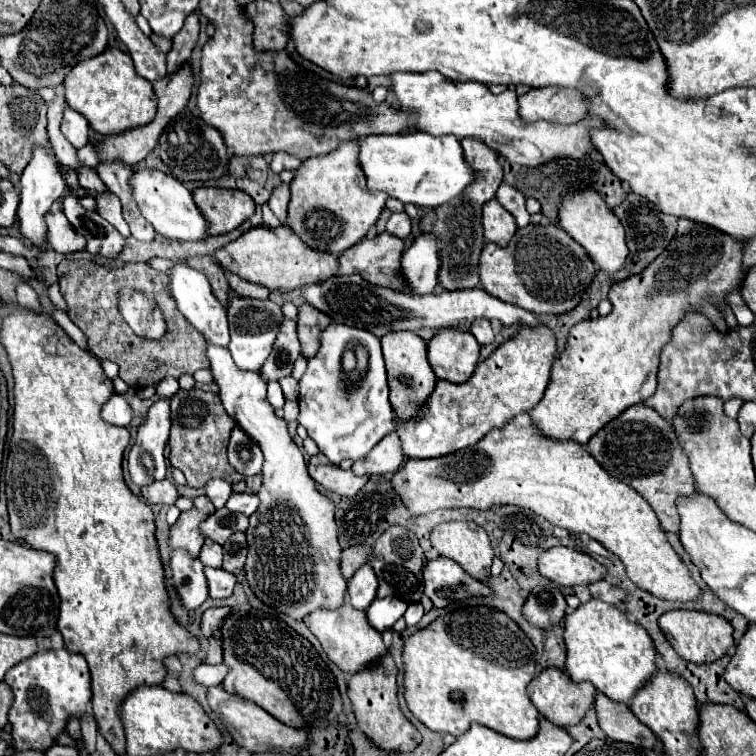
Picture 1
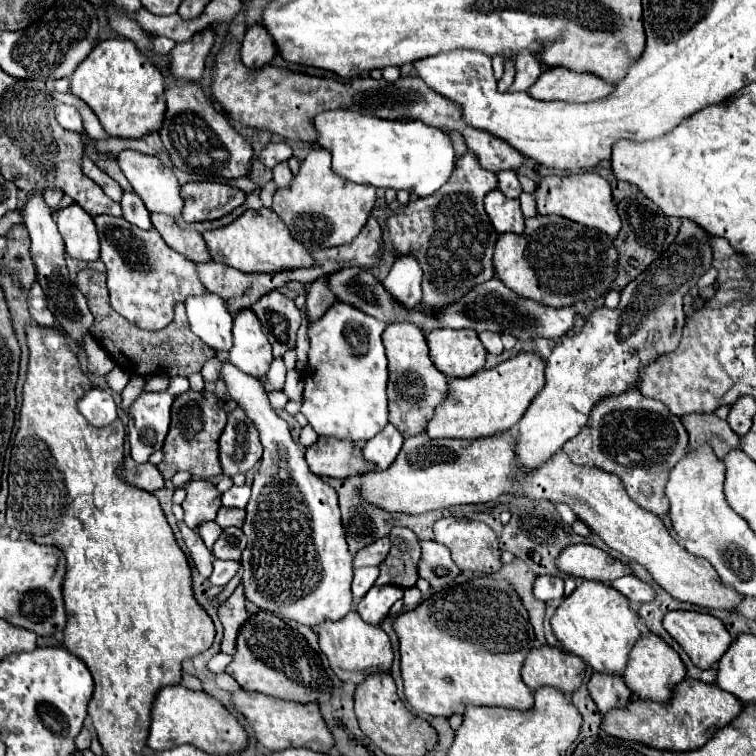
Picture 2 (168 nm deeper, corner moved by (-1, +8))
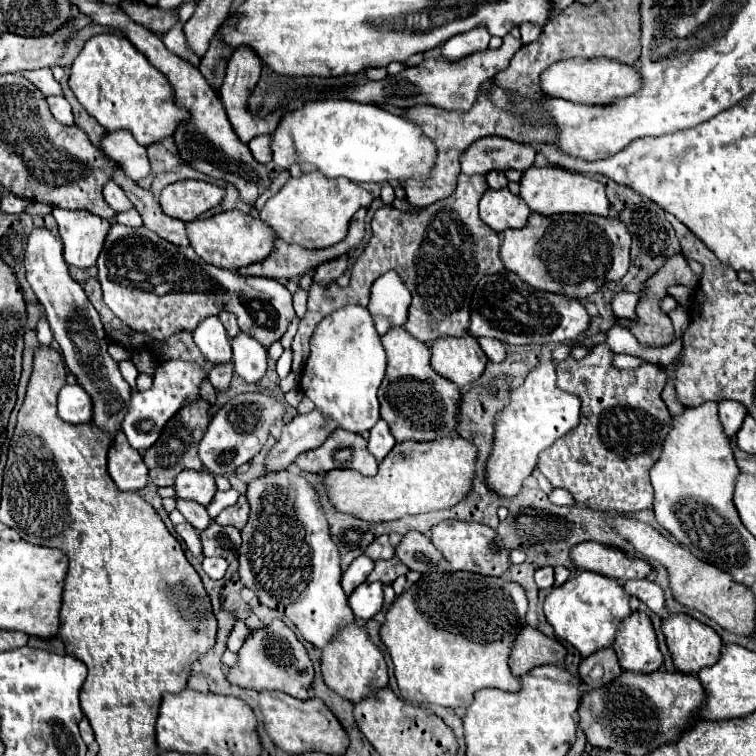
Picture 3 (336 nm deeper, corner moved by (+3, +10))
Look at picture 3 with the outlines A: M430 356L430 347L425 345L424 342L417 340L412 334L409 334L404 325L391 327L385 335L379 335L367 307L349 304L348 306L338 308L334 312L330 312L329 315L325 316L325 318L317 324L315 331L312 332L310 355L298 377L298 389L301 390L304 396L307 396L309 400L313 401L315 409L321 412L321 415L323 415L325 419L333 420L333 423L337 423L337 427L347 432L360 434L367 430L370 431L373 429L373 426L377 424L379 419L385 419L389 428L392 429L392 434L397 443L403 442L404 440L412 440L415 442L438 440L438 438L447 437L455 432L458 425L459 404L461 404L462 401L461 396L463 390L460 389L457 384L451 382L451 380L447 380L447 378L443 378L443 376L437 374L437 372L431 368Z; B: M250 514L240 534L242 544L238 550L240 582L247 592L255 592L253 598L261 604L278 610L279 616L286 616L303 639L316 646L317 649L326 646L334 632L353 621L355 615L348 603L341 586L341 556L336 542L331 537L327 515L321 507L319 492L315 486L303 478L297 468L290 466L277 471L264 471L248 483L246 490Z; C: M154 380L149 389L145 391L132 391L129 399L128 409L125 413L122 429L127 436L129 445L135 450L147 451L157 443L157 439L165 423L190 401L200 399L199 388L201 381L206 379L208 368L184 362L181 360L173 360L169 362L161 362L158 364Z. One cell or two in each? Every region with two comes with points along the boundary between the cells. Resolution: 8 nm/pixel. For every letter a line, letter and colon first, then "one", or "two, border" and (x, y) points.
A: two, border (382, 335), (380, 341), (385, 353), (385, 372), (377, 391), (380, 418)
B: one
C: one

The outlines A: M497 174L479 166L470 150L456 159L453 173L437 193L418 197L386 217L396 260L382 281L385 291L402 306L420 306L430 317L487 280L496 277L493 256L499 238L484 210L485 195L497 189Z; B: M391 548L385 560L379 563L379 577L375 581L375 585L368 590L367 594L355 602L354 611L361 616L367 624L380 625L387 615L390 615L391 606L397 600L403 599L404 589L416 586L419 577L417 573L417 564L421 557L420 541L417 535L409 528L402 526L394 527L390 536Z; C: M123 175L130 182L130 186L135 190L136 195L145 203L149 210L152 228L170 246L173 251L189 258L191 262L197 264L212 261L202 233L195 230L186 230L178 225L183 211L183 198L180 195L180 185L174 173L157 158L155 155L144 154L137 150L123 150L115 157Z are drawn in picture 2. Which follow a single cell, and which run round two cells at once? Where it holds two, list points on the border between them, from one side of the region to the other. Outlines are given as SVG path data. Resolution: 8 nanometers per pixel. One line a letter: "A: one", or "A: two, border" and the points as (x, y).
A: two, border (396, 257), (411, 255), (419, 263), (422, 272), (420, 279), (421, 300), (419, 305)
B: two, border (375, 585), (392, 584), (403, 589)
C: two, border (150, 213), (164, 213), (177, 219)

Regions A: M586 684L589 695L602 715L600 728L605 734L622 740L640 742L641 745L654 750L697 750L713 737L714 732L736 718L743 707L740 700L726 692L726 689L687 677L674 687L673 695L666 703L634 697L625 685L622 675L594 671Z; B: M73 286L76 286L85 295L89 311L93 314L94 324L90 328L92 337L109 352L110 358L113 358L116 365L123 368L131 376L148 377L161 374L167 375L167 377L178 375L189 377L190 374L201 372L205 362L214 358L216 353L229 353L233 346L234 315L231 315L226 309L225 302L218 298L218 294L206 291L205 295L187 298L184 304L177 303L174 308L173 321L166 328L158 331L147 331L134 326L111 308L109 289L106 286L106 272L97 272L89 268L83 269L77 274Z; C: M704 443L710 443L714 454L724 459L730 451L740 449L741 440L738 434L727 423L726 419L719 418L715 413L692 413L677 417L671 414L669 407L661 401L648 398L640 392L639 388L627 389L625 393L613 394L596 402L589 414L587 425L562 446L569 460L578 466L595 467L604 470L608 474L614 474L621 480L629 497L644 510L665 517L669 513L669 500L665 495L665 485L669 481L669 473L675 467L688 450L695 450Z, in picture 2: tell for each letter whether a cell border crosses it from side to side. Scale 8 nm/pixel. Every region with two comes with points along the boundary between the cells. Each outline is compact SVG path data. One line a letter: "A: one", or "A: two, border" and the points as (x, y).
A: two, border (632, 695), (625, 705), (611, 708), (602, 715)
B: two, border (184, 304), (189, 328), (215, 353)
C: two, border (681, 417), (682, 425), (688, 436), (687, 446), (689, 449)

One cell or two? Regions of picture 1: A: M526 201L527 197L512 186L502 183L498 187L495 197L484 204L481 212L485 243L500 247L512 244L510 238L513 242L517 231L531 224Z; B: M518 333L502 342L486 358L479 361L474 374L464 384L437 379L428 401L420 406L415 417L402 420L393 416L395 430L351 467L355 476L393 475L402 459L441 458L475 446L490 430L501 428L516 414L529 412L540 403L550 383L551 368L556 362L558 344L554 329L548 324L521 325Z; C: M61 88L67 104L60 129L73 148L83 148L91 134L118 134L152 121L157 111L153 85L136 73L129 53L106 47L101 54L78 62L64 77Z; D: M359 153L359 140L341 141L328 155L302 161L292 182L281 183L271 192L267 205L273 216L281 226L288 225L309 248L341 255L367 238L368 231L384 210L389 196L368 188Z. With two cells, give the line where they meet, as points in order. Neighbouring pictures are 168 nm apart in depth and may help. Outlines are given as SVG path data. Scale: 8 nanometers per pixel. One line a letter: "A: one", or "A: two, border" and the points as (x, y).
A: two, border (495, 196), (495, 199), (513, 217), (519, 228)
B: two, border (392, 431), (399, 440), (403, 456)
C: two, border (67, 107), (75, 109), (88, 122), (92, 133)
D: two, border (289, 184), (289, 200), (286, 213), (287, 224)

